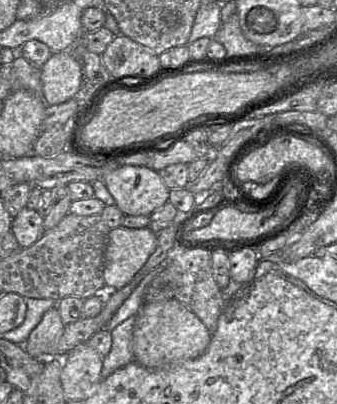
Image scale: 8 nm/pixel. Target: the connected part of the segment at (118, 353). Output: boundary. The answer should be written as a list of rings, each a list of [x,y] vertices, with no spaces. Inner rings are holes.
[[[131,316],[111,331],[112,344],[110,352],[103,358],[102,379],[134,361],[132,341],[135,321],[136,316]]]

